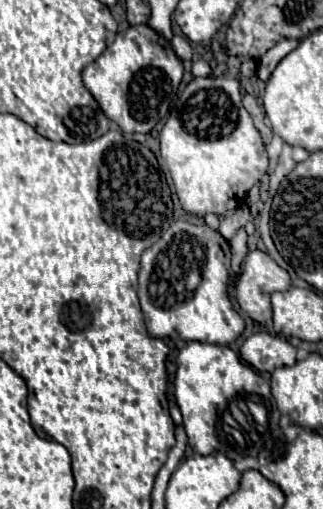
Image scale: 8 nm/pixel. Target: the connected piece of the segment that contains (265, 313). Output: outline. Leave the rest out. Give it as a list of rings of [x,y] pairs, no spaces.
[[[255,249],[243,261],[241,277],[235,285],[235,297],[241,309],[257,323],[271,319],[271,293],[291,287],[289,273],[267,253]]]

